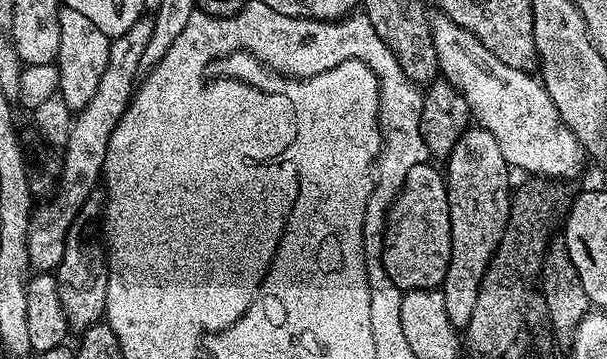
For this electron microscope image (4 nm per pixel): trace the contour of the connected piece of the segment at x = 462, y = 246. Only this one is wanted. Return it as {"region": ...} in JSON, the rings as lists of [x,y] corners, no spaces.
{"region":[[[481,127],[463,131],[445,165],[452,251],[446,279],[440,288],[446,294],[446,310],[451,325],[465,327],[472,319],[472,311],[476,311],[476,295],[484,271],[494,258],[509,223],[512,169],[506,164],[504,155],[500,155],[500,143],[496,143],[492,131]]]}

